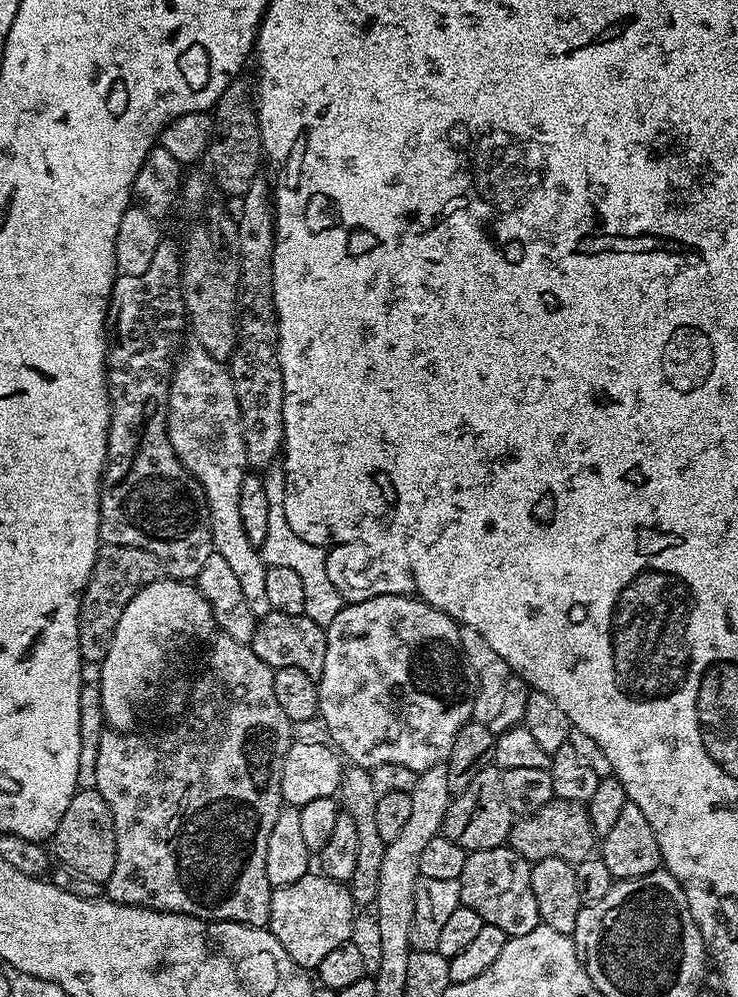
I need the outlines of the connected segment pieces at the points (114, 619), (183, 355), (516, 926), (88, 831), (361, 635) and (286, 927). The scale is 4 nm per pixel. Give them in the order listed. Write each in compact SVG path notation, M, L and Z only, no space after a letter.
M104 544L96 556L94 568L80 597L80 615L83 623L78 630L78 646L80 658L86 664L99 664L106 658L112 645L114 629L118 626L118 618L122 618L122 610L150 582L161 579L160 561L141 548L125 544Z
M199 346L185 347L179 353L172 370L172 384L168 387L168 437L174 454L182 466L200 483L208 503L208 517L212 527L212 547L234 570L242 585L246 606L257 618L272 611L266 595L266 570L257 545L246 538L242 530L242 517L238 511L238 498L242 494L242 482L249 471L246 458L246 442L242 442L242 418L238 410L238 398L234 394L234 382L227 367L215 360Z
M501 846L468 853L460 875L460 902L474 910L490 926L498 926L508 937L535 932L540 924L534 886L530 886L532 864L512 848Z
M95 788L79 789L74 798L70 798L70 806L66 806L66 814L62 814L62 822L58 822L58 830L54 830L52 835L50 852L61 865L76 870L87 879L107 882L110 874L114 874L114 818L110 814L110 806L106 806L106 798L102 798Z
M375 596L366 602L345 604L344 609L334 618L334 622L326 625L326 662L322 662L322 674L318 678L320 689L319 715L328 727L328 739L334 745L337 753L349 765L369 770L378 766L406 766L406 770L414 770L417 774L430 770L434 766L447 761L450 750L454 746L454 738L458 738L458 730L473 719L476 685L473 674L460 648L461 625L449 618L442 610L430 606L426 601L410 596Z
M309 874L298 878L298 882L290 882L290 886L272 889L270 918L266 927L274 934L274 938L278 938L278 942L282 942L282 950L286 950L290 958L294 958L297 966L305 970L316 970L319 969L322 958L326 958L326 954L331 954L332 951L338 950L338 946L351 941L354 919L352 908L354 909L354 901L347 883L332 880L323 874Z

